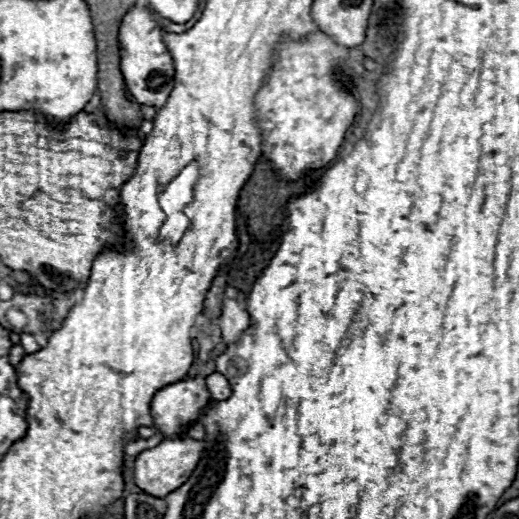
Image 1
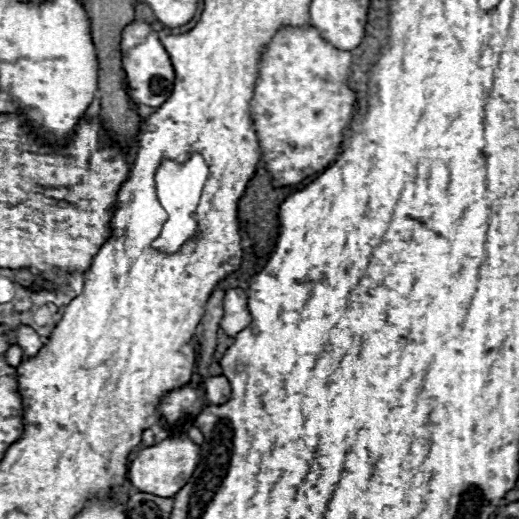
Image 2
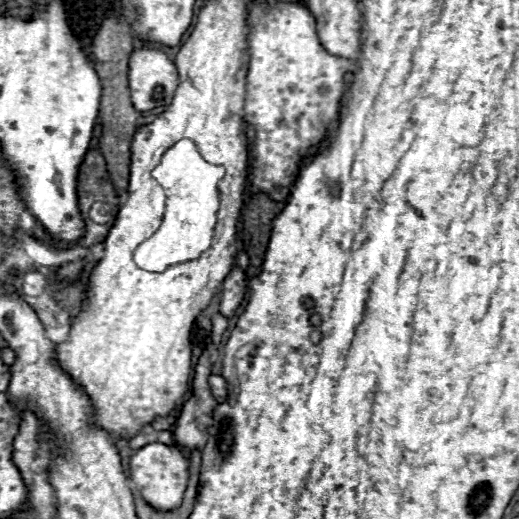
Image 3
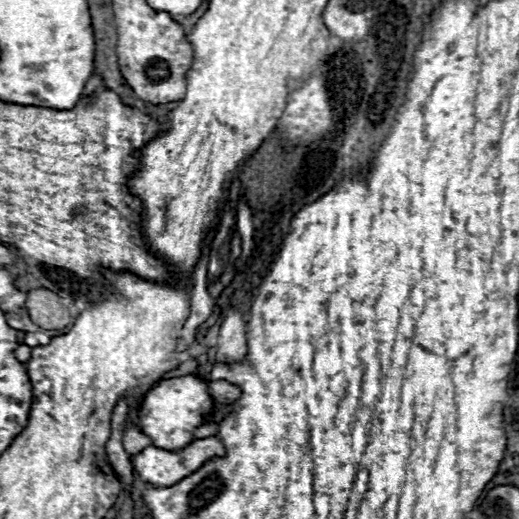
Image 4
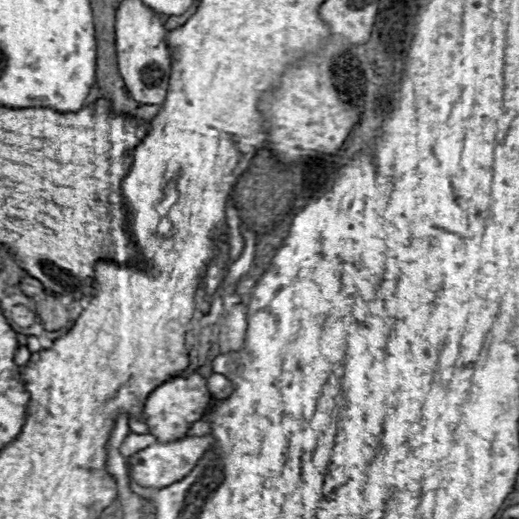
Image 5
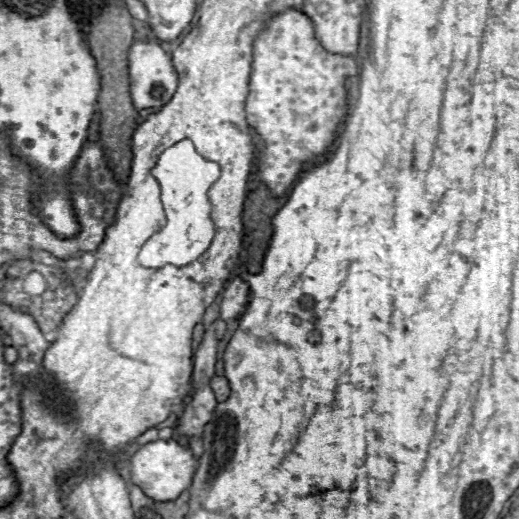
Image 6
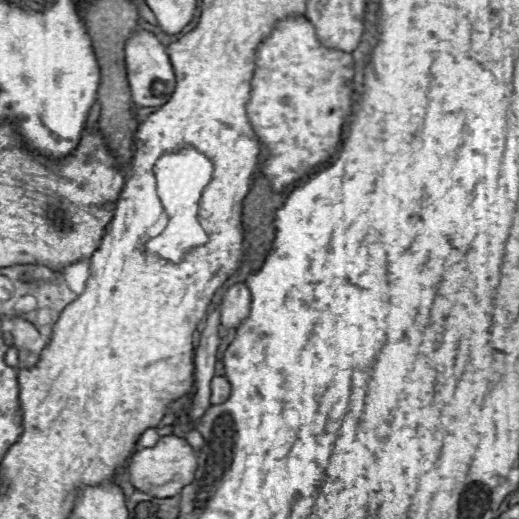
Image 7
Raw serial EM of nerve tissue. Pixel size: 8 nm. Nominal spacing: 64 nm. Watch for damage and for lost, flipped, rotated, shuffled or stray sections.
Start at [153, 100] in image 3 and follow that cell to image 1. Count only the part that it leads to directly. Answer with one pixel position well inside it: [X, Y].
[147, 68]

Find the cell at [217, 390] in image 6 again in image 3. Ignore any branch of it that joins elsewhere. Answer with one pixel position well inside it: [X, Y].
[218, 384]

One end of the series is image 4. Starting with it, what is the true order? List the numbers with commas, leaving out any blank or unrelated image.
4, 5, 1, 2, 7, 6, 3

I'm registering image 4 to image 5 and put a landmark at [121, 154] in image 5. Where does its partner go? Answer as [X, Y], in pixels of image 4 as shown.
[123, 153]

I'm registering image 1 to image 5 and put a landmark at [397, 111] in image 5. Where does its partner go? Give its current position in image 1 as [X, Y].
[393, 113]

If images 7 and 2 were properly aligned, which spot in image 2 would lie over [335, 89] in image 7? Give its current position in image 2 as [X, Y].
[335, 89]

